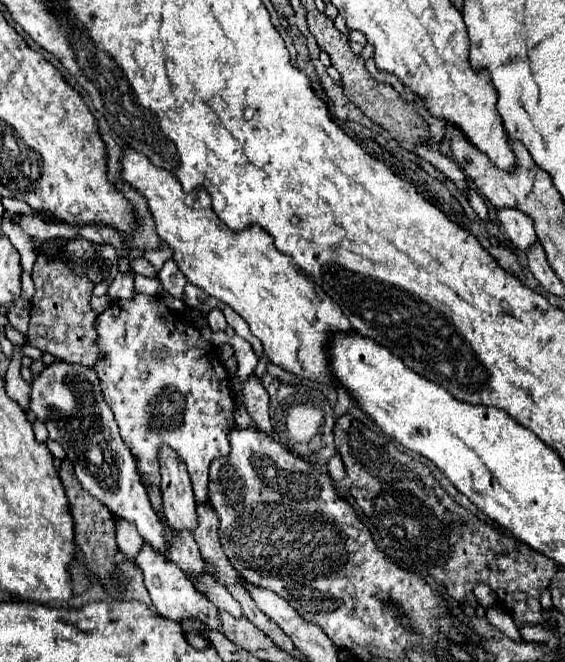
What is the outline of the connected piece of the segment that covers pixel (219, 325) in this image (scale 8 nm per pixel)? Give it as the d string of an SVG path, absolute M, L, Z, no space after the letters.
M211 309L211 313L207 315L207 323L209 323L213 333L225 329L225 317L223 317L223 313L219 309Z

